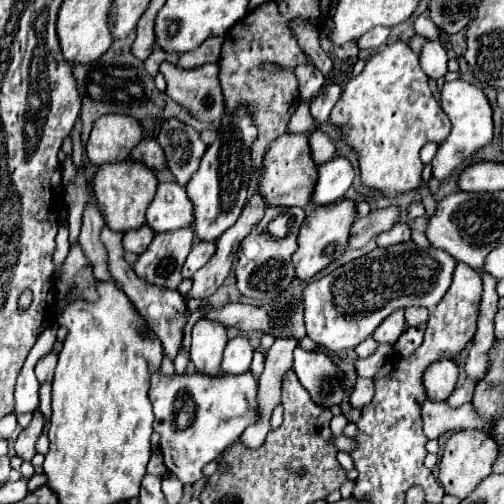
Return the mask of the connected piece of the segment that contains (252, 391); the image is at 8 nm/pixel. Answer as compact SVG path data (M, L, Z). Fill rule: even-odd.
M221 372L217 378L209 378L203 374L153 374L149 396L155 412L155 430L161 434L161 452L167 470L175 474L183 484L195 484L203 476L201 472L205 464L219 458L225 448L239 440L247 426L259 420L259 410L255 410L257 388L259 380L253 376L253 372L235 376ZM179 392L191 392L195 400L195 420L185 430L175 428L175 400Z

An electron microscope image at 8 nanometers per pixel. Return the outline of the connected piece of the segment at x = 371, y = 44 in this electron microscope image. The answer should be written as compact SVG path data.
M377 26L377 28L369 30L365 36L361 36L357 40L357 44L359 44L359 48L373 48L373 50L377 50L379 46L383 46L387 42L387 38L389 38L389 28Z

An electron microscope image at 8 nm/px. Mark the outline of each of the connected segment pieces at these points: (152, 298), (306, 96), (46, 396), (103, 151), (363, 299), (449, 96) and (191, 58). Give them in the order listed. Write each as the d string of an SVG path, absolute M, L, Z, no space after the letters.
M104 226L101 230L101 242L107 250L107 266L109 266L109 274L113 278L115 284L121 286L121 290L127 294L127 298L133 302L133 306L137 308L137 312L149 322L151 330L157 334L157 338L161 340L163 344L163 352L165 356L169 356L171 360L175 360L177 352L181 350L181 338L183 338L183 328L185 324L189 322L191 318L191 312L183 300L183 296L177 292L177 290L167 290L167 288L159 288L159 286L153 286L145 280L141 280L131 266L127 266L125 258L123 258L123 234L121 232L113 232L108 226Z
M305 64L305 66L297 66L293 70L293 74L299 80L299 92L301 92L301 100L303 102L311 102L313 96L319 92L319 88L323 86L323 76L321 72L313 66L313 64Z
M45 382L39 388L39 410L46 420L51 417L51 382Z
M105 114L95 122L87 140L87 156L95 166L107 162L123 162L129 152L143 140L143 128L133 116Z
M415 242L393 248L375 248L367 256L349 262L331 274L311 282L303 290L307 336L325 350L343 352L355 348L397 308L425 306L435 310L451 284L455 260L437 248L417 250Z
M465 80L445 82L445 86L441 90L441 106L443 106L445 114L449 116L453 128L451 128L449 138L439 146L439 150L431 162L433 164L433 176L437 180L449 178L453 174L453 170L465 158L471 158L477 150L485 148L493 138L493 110L491 110L491 104L489 104L489 100L481 88L467 84Z
M223 37L208 38L199 48L181 54L177 66L185 68L185 70L191 70L191 68L203 66L203 64L216 63L220 56L223 41Z

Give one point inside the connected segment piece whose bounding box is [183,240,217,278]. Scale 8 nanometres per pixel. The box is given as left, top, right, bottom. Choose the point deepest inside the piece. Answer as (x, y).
(202, 251)

